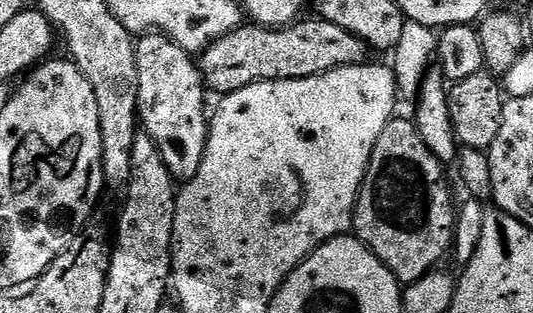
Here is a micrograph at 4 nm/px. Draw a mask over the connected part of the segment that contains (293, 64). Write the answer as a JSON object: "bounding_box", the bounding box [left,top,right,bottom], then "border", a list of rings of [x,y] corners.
{"bounding_box":[197,16,367,96],"border":[[[317,16],[302,21],[295,20],[288,26],[277,28],[241,24],[220,36],[197,59],[203,83],[218,96],[225,96],[253,82],[307,78],[344,66],[360,66],[367,61],[366,43],[348,32],[348,28],[340,28],[340,24],[332,24]]]}

